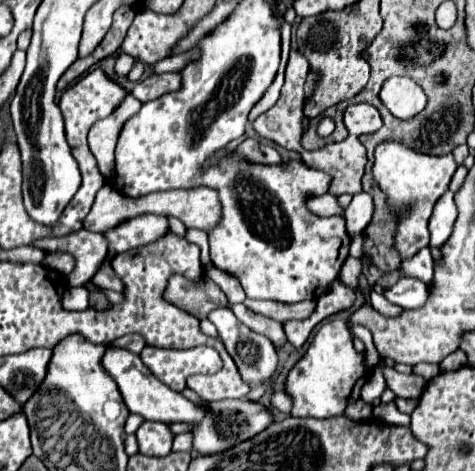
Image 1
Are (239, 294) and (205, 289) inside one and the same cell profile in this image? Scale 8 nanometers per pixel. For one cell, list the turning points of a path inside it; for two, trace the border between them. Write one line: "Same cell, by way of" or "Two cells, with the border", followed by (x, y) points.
Two cells, with the border (204, 276), (212, 279), (223, 290), (230, 304)

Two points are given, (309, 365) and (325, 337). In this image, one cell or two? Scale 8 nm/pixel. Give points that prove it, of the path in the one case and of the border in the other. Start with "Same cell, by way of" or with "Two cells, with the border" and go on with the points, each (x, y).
Same cell, by way of (307, 367), (312, 371)

